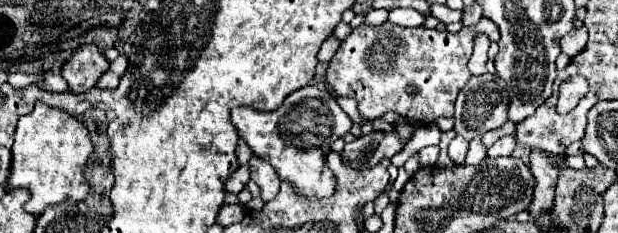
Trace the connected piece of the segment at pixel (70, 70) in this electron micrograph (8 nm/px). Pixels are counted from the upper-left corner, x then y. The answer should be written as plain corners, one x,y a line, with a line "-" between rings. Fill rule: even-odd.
85,43
81,45
65,63
63,63
63,79
73,93
85,93
97,85
99,77
109,69
109,61
103,53
99,53
97,45

